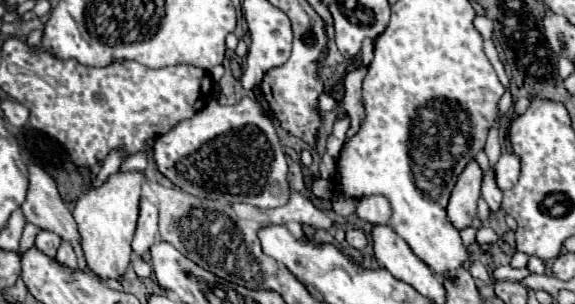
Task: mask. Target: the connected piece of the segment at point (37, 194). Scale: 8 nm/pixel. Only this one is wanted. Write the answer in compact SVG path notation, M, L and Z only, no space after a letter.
M27 162L27 172L29 172L29 190L27 190L27 200L25 200L25 204L21 206L27 222L39 226L41 230L55 232L55 234L59 234L61 238L69 240L69 242L73 244L75 252L77 252L79 268L81 268L83 272L89 272L87 266L85 266L85 260L83 260L83 252L81 252L81 248L79 248L77 224L75 224L69 208L65 206L65 202L63 202L63 198L61 198L61 194L59 194L59 190L57 190L57 184L55 184L53 176L51 176L47 170L43 170L39 164L31 164L31 162Z

